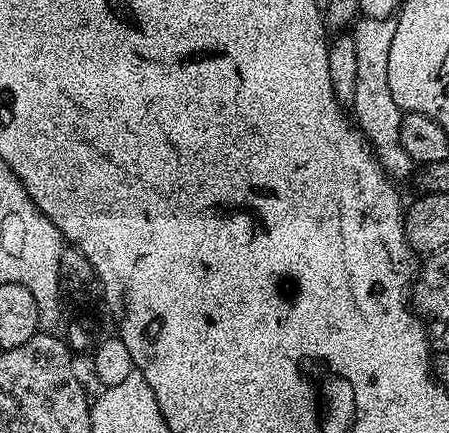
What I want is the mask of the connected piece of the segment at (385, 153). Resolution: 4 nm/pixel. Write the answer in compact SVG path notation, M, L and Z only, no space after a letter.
M359 19L353 25L352 35L355 40L357 59L356 92L352 101L353 119L387 175L396 180L410 174L412 176L414 172L412 167L415 167L416 161L408 155L402 145L404 113L396 106L396 98L392 98L392 90L388 90L388 50L392 50L392 38L396 38L396 19Z

